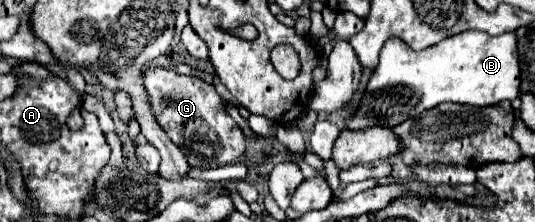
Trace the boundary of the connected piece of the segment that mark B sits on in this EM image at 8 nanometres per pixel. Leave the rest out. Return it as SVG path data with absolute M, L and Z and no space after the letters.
M467 30L461 34L455 34L423 52L411 52L403 40L389 40L379 56L379 64L371 74L371 80L367 84L367 94L361 100L361 106L357 110L357 116L347 120L347 128L367 128L375 124L383 126L397 126L407 118L419 116L421 112L435 108L435 104L441 102L457 102L457 104L469 104L469 106L487 106L497 104L503 100L515 100L519 96L519 52L517 52L517 36L513 34L501 34L501 36L489 36L481 30Z

